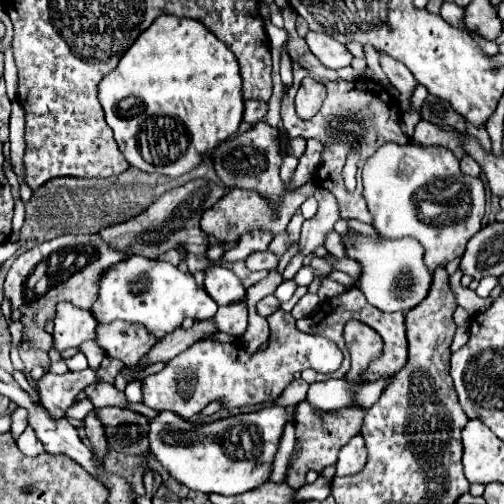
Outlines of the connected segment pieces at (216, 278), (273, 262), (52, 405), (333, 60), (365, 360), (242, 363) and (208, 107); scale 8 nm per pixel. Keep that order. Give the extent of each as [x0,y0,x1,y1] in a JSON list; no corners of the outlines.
[[205,264,245,306],[245,250,279,270],[37,368,97,418],[305,32,353,70],[345,320,383,384],[143,310,343,418],[97,14,243,176]]

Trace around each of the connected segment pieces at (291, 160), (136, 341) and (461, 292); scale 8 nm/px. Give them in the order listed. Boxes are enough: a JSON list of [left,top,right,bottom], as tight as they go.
[[280,154,298,182],[97,320,157,366],[449,269,493,316]]

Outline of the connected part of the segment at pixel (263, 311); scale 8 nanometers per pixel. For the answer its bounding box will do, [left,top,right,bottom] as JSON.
[257,296,279,316]

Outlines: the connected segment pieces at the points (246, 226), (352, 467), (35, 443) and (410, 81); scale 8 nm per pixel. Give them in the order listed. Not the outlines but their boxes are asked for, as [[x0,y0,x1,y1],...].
[[201,182,317,244],[337,434,367,476],[17,430,45,456],[381,56,417,112]]

